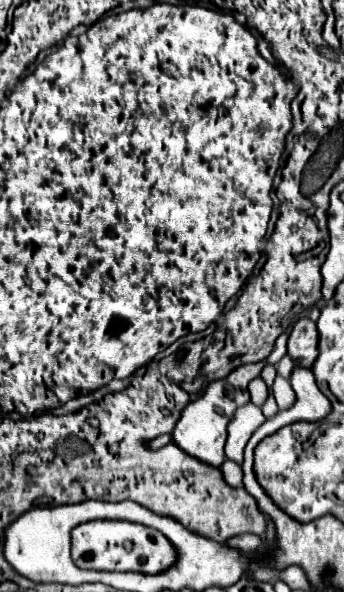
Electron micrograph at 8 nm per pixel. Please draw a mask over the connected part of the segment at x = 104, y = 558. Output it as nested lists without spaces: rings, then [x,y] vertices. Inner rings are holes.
[[[92,520],[76,526],[72,530],[72,560],[78,568],[108,570],[108,572],[144,572],[160,574],[172,568],[178,552],[174,544],[158,530],[144,524],[124,522],[124,520]],[[124,542],[134,542],[132,550],[126,550]]]

